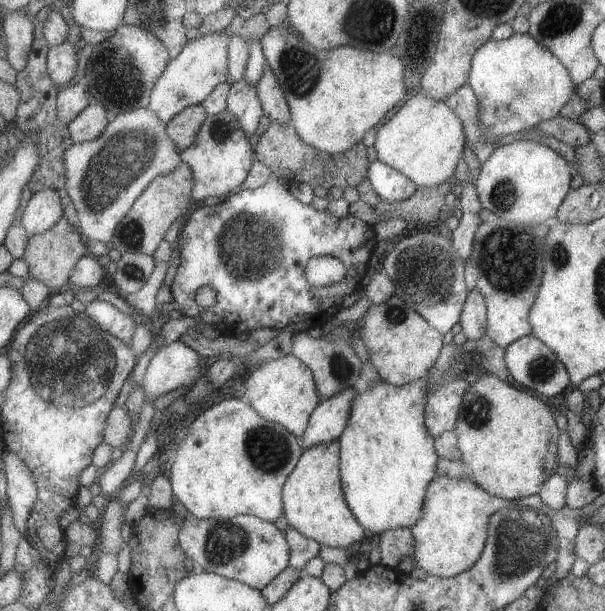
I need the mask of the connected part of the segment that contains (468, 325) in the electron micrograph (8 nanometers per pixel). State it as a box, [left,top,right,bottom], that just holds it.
[459,287,486,340]

